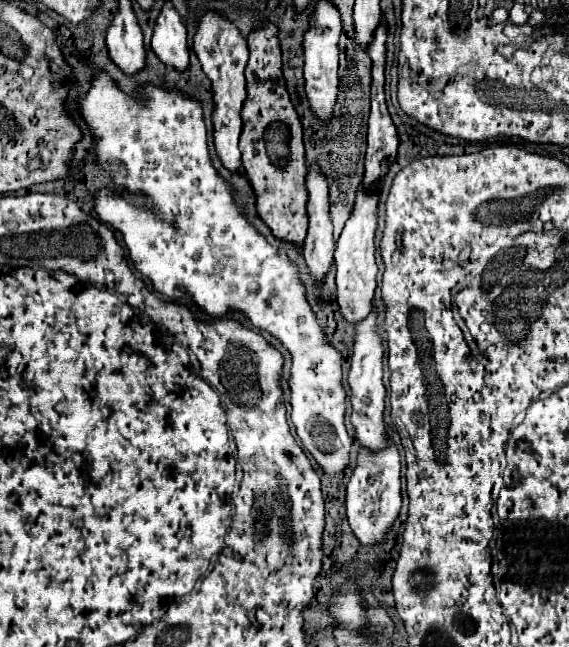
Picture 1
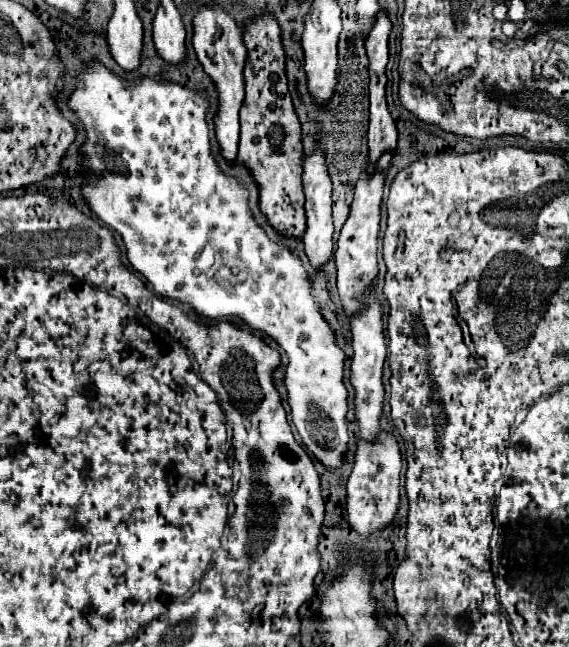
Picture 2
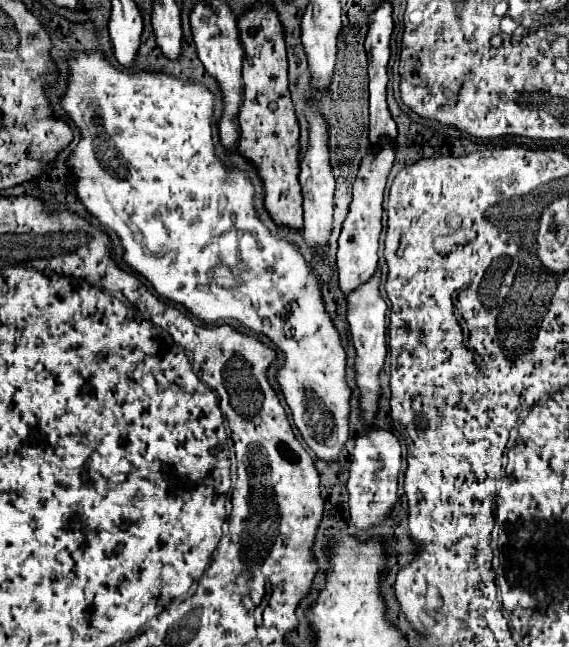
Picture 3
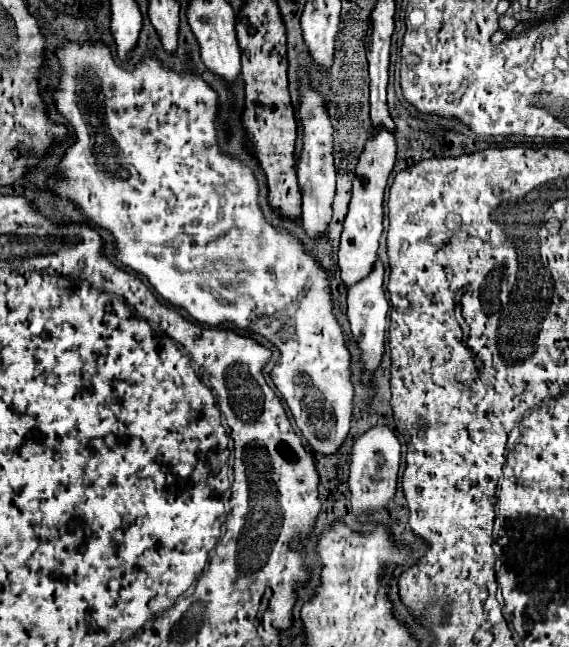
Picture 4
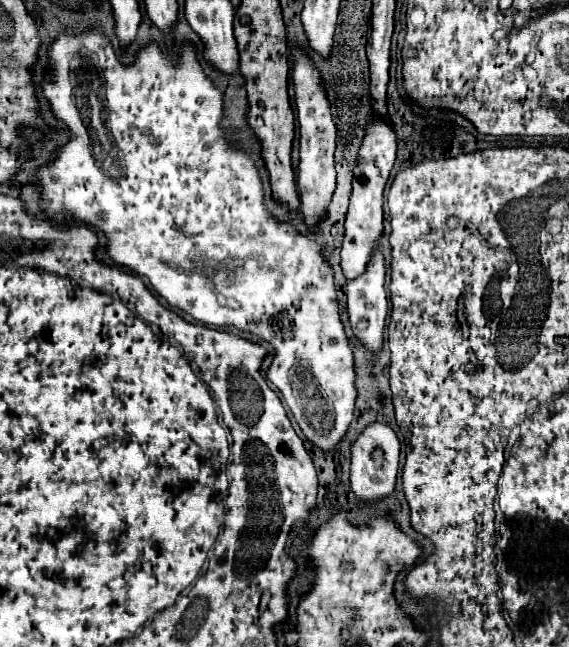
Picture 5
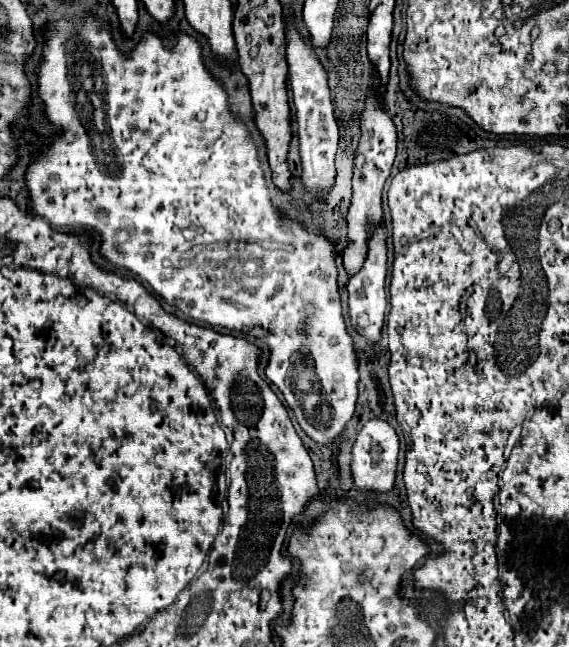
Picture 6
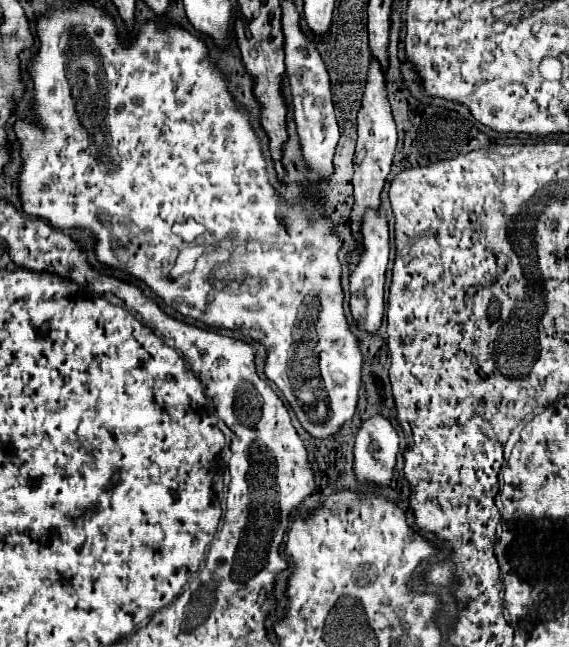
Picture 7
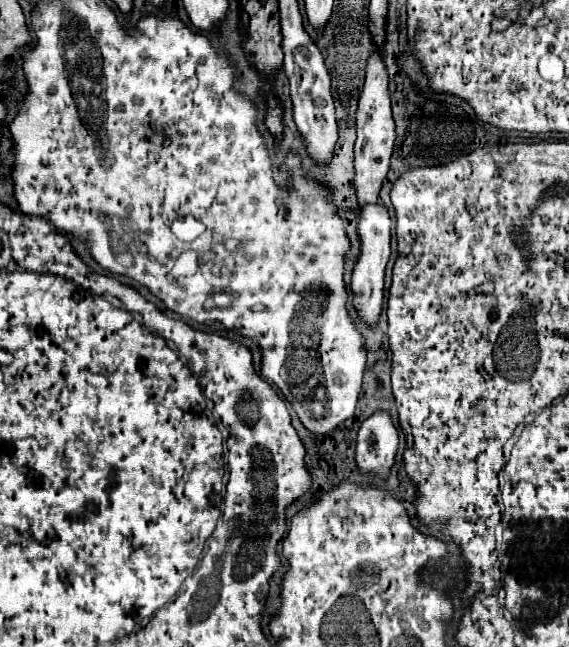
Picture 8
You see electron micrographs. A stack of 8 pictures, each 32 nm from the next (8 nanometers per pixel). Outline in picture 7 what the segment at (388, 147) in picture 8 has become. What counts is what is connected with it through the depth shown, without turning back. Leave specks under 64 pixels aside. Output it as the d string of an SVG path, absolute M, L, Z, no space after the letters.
M372 60L370 72L368 72L366 92L362 98L362 108L358 112L358 146L356 146L356 154L354 154L354 178L352 178L354 206L350 212L350 230L352 230L352 236L356 240L356 250L346 254L346 262L350 264L350 268L354 268L360 262L360 256L364 252L364 244L362 244L364 214L368 210L378 212L378 208L380 208L380 192L382 192L382 186L386 182L386 176L390 174L394 152L396 152L396 124L392 120L390 104L386 98L386 80L384 80L384 74L380 70L380 64L376 60Z

